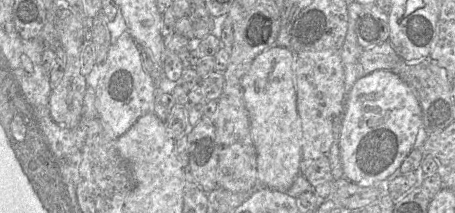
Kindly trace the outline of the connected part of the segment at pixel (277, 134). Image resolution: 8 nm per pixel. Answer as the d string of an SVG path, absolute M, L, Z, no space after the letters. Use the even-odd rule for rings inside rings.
M272 46L258 54L241 79L243 100L250 121L250 135L257 153L261 186L287 191L300 174L302 127L294 86L295 53L290 47Z

